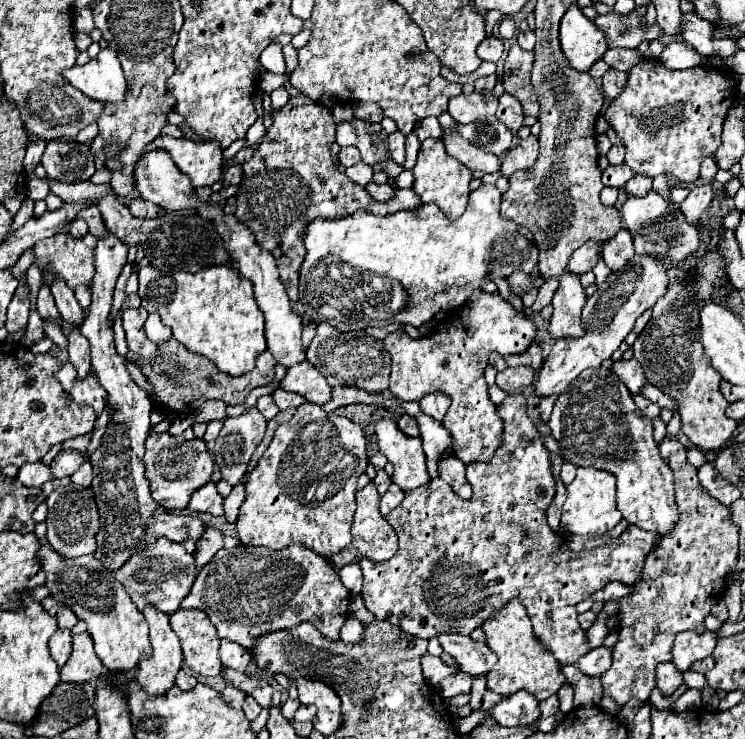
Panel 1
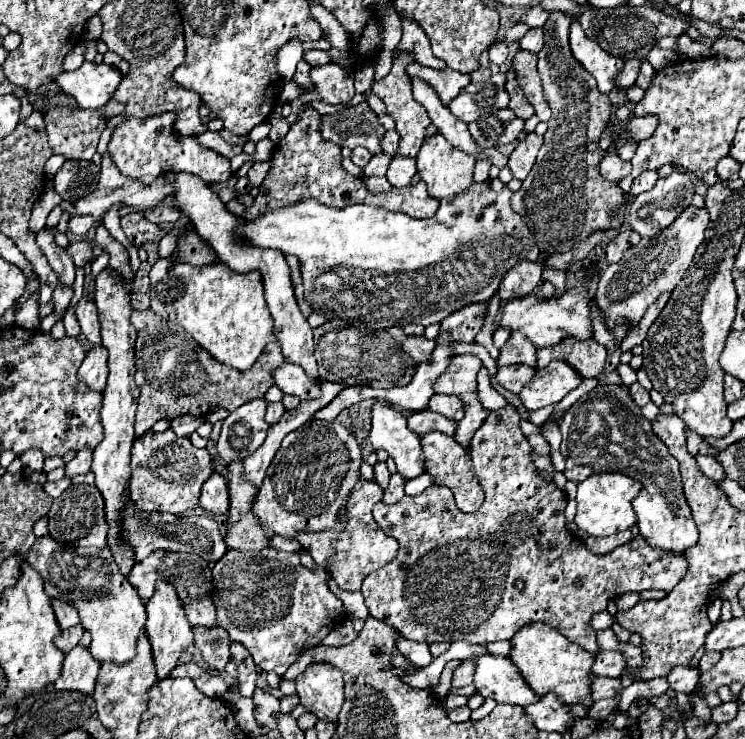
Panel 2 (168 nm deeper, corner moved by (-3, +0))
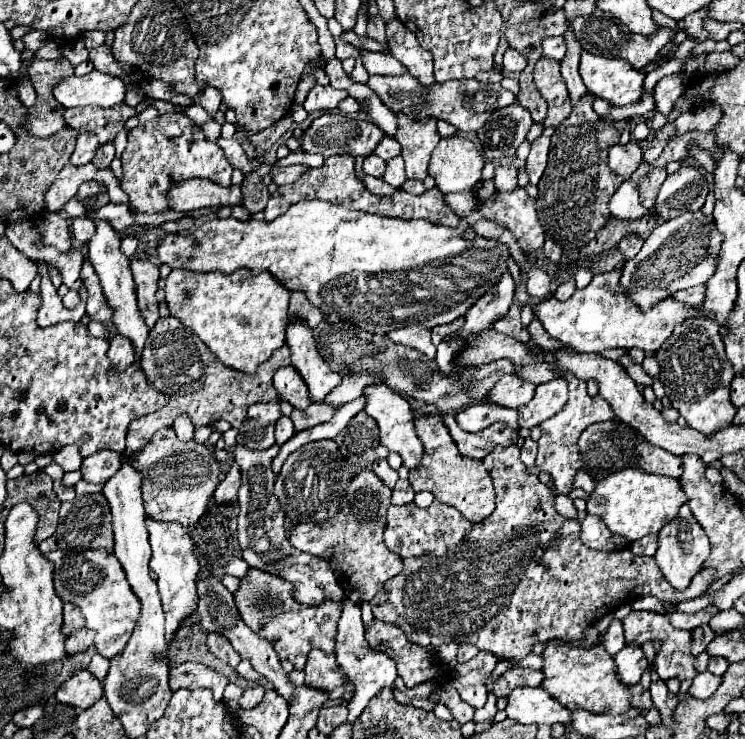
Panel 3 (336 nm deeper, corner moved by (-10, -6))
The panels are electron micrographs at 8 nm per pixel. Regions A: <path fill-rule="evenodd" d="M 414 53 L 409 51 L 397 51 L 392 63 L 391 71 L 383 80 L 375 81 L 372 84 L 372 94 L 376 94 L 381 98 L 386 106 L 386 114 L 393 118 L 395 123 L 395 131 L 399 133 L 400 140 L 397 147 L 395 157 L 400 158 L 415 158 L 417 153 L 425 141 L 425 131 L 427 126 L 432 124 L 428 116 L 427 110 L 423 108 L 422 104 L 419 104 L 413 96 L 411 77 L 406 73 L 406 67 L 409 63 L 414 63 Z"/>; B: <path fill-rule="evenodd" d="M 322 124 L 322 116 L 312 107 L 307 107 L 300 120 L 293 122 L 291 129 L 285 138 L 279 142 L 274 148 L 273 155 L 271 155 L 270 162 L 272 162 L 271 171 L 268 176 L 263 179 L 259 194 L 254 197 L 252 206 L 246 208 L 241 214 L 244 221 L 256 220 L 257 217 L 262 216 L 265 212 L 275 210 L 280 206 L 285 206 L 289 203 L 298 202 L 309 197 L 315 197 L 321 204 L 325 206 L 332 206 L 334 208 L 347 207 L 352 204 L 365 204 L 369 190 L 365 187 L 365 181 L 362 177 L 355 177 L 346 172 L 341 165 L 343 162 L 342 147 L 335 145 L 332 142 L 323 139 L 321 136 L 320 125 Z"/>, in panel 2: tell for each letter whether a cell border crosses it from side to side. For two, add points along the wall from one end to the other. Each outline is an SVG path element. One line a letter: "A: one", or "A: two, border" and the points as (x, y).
A: one
B: one

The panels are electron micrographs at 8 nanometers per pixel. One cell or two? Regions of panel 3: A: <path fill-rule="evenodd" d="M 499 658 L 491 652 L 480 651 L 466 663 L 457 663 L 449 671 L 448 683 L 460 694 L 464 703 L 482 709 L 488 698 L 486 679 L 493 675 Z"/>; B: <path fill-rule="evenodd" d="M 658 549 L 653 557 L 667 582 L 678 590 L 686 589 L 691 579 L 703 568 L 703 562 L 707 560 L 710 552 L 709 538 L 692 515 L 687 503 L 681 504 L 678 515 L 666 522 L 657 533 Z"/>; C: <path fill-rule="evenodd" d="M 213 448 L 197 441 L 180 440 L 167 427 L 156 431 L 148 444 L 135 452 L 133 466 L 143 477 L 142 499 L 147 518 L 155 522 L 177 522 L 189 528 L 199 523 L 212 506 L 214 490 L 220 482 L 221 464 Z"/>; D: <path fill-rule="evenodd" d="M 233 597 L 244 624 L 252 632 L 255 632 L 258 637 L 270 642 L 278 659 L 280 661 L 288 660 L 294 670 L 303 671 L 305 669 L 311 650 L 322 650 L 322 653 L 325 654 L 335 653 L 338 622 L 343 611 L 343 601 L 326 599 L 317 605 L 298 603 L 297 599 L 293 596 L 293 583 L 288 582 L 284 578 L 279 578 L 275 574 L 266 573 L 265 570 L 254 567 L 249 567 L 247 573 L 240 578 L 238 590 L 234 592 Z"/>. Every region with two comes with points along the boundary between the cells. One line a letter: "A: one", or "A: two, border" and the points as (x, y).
A: one
B: one
C: one
D: one

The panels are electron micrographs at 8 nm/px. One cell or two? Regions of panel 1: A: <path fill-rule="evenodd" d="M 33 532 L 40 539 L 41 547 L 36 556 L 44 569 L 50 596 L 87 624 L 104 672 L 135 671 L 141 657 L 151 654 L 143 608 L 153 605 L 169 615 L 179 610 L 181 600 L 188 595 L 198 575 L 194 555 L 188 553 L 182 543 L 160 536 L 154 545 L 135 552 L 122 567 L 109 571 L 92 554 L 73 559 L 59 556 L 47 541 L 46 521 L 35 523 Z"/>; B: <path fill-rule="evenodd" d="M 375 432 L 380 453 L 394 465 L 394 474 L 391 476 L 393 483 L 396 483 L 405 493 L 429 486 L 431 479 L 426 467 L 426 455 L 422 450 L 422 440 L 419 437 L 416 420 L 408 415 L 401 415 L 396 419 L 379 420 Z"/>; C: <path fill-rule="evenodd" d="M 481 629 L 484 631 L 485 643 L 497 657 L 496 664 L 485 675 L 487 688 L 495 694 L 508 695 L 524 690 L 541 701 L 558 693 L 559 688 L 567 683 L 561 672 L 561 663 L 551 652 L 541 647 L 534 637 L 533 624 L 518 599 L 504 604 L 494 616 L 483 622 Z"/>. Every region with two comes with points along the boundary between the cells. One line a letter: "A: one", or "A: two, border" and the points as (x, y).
A: two, border (114, 570), (114, 578), (125, 589), (131, 601), (142, 611)
B: two, border (396, 419), (396, 425), (399, 429), (410, 436), (418, 437)
C: one

